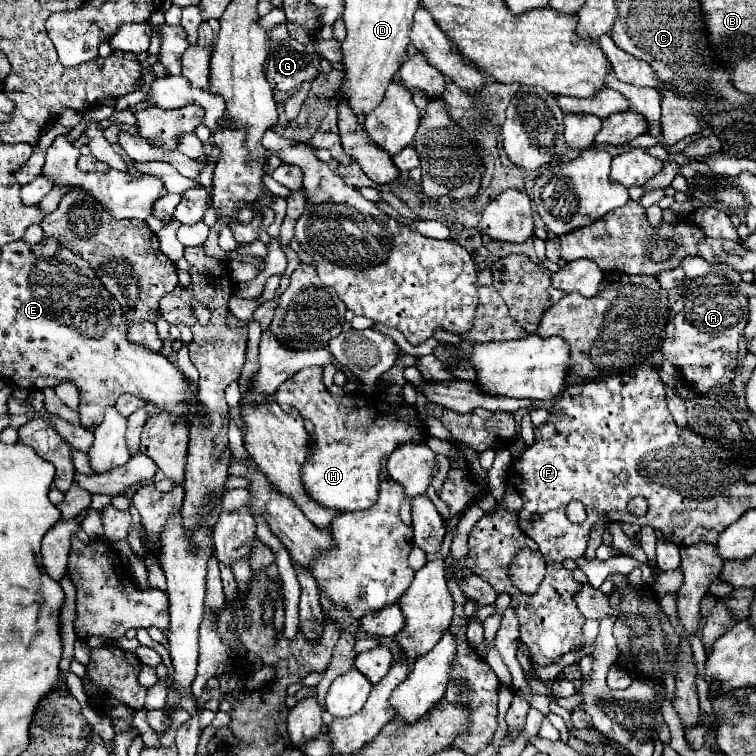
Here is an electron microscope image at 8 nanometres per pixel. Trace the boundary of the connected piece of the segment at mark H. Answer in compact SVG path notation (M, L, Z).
M307 367L301 369L299 373L295 373L293 377L289 377L285 383L281 383L281 387L275 393L279 407L289 413L291 409L297 409L301 413L303 419L311 421L315 425L315 441L313 441L313 451L311 457L307 461L307 465L303 467L303 483L305 489L309 491L309 495L329 507L329 509L343 509L343 511L363 511L371 505L375 505L377 497L379 497L379 473L381 473L381 465L383 461L399 447L405 443L425 443L427 441L427 427L425 421L429 417L441 419L443 415L443 405L435 405L433 401L427 401L427 405L423 409L419 409L417 405L411 405L407 401L403 401L399 407L393 407L385 401L379 399L377 405L373 405L371 409L371 399L367 395L341 395L335 397L327 391L325 383L323 383L323 369L321 367Z

